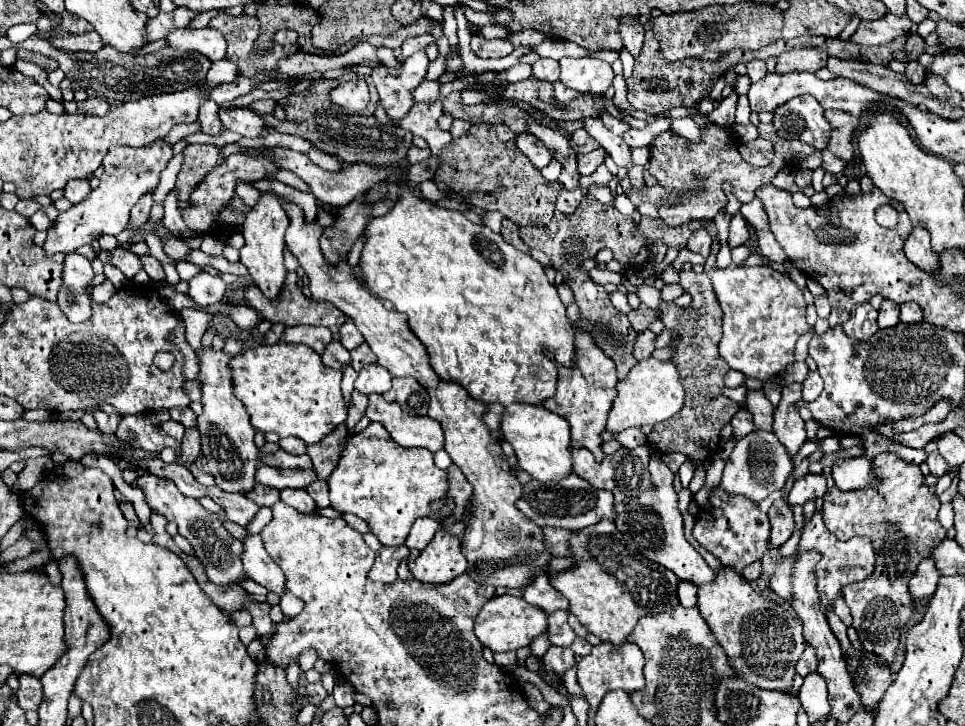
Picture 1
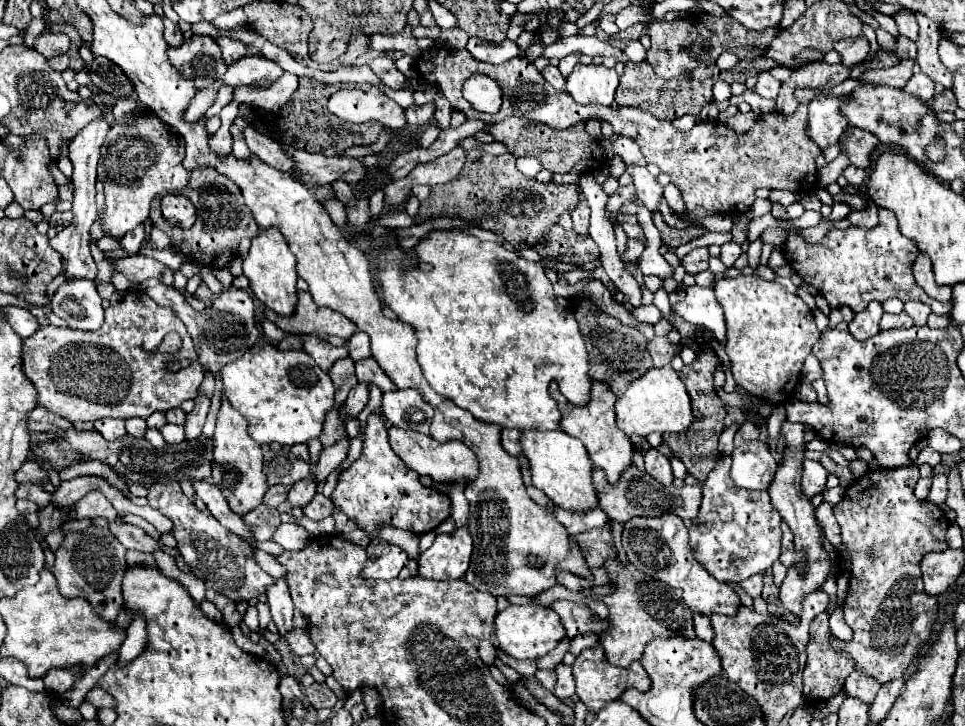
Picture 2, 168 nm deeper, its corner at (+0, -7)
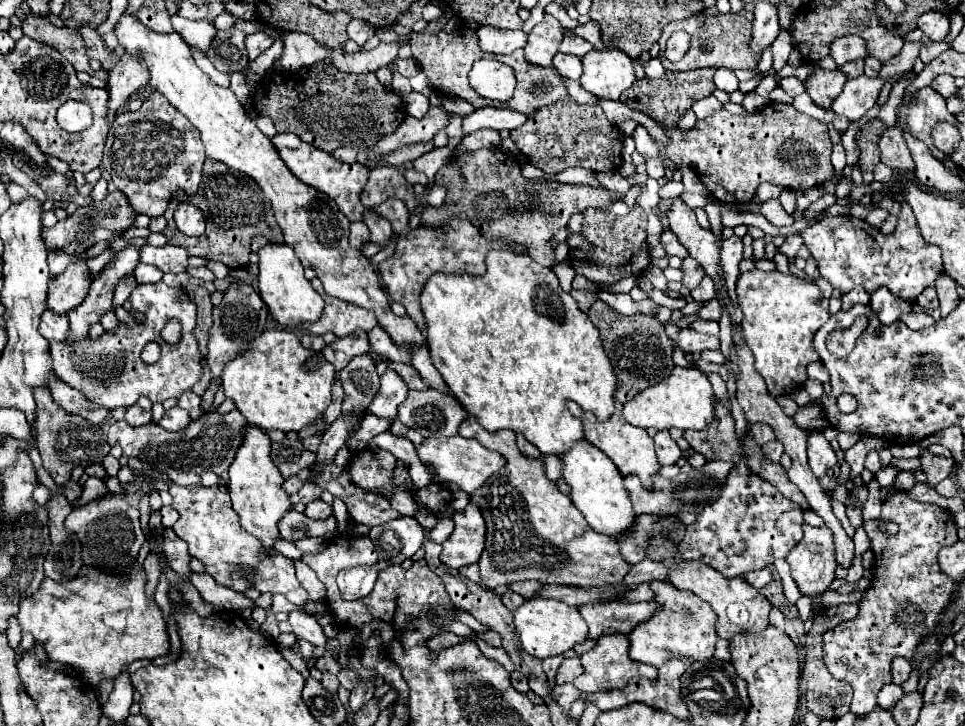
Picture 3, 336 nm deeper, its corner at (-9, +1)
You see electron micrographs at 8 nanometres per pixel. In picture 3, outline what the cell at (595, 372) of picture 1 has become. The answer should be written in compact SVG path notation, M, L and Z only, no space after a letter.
M616 404L616 412L608 420L598 420L592 412L582 412L580 420L584 424L584 438L590 444L594 444L596 448L600 448L616 464L620 474L636 474L644 488L652 488L650 476L654 472L658 472L658 468L660 468L656 454L654 454L654 442L646 430L628 424L626 418L620 414L620 408L622 406Z

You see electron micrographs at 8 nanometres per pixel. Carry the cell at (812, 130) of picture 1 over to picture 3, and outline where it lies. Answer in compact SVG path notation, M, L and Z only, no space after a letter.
M862 74L854 80L846 80L842 94L836 96L832 102L832 110L834 114L844 116L848 120L860 120L874 106L880 90L880 78L868 78Z

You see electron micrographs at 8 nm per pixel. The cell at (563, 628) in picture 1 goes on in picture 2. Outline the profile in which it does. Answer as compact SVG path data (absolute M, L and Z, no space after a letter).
M565 638L557 648L553 648L553 652L549 652L543 658L539 658L537 660L537 668L547 668L547 670L557 668L557 664L563 662L563 656L567 654L567 650L569 650L569 638Z

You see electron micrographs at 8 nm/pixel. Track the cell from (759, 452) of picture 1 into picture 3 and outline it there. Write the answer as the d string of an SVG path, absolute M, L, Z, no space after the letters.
M774 440L774 442L768 442L768 444L764 444L764 446L762 446L764 460L766 460L766 462L770 462L770 464L776 464L776 462L780 460L782 452L784 452L784 446L782 446L778 440Z

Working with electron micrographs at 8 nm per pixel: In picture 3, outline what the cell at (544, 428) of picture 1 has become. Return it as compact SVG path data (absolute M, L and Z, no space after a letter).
M578 440L558 458L562 462L562 476L570 486L570 500L584 514L590 528L612 538L624 534L634 522L634 512L628 492L622 486L622 474L614 468L608 456L596 446L590 446L586 440Z

